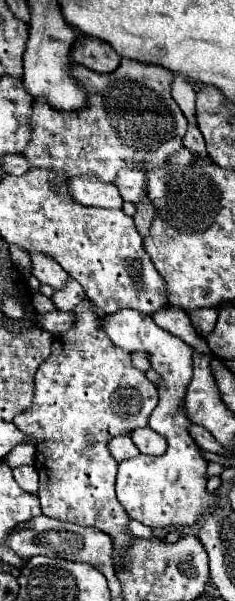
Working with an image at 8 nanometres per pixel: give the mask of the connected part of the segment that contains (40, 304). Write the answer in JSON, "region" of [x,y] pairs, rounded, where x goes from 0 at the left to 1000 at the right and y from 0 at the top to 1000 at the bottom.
{"region":[[[157,489],[149,493],[149,516],[157,519],[174,519],[174,522],[200,522],[200,519],[226,519],[234,516],[234,506],[217,502],[217,496],[200,496],[200,493],[183,493],[183,489]]]}

